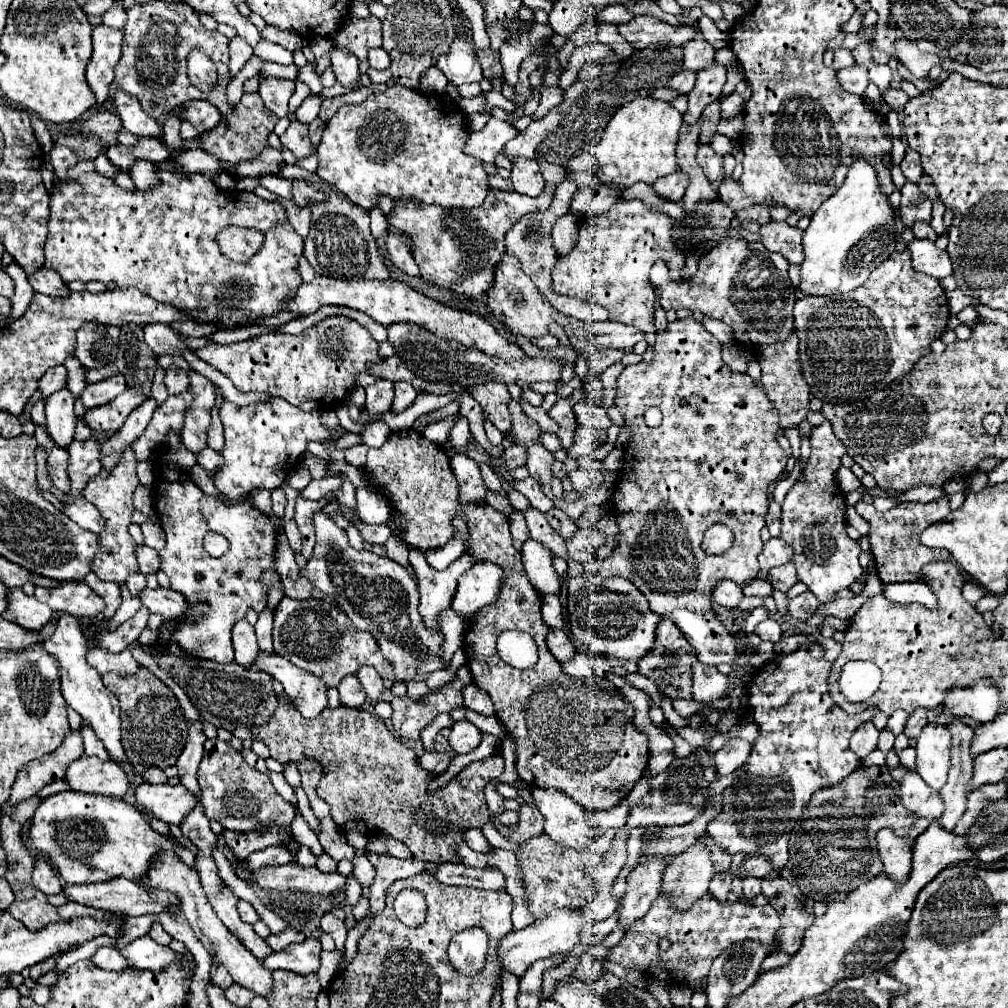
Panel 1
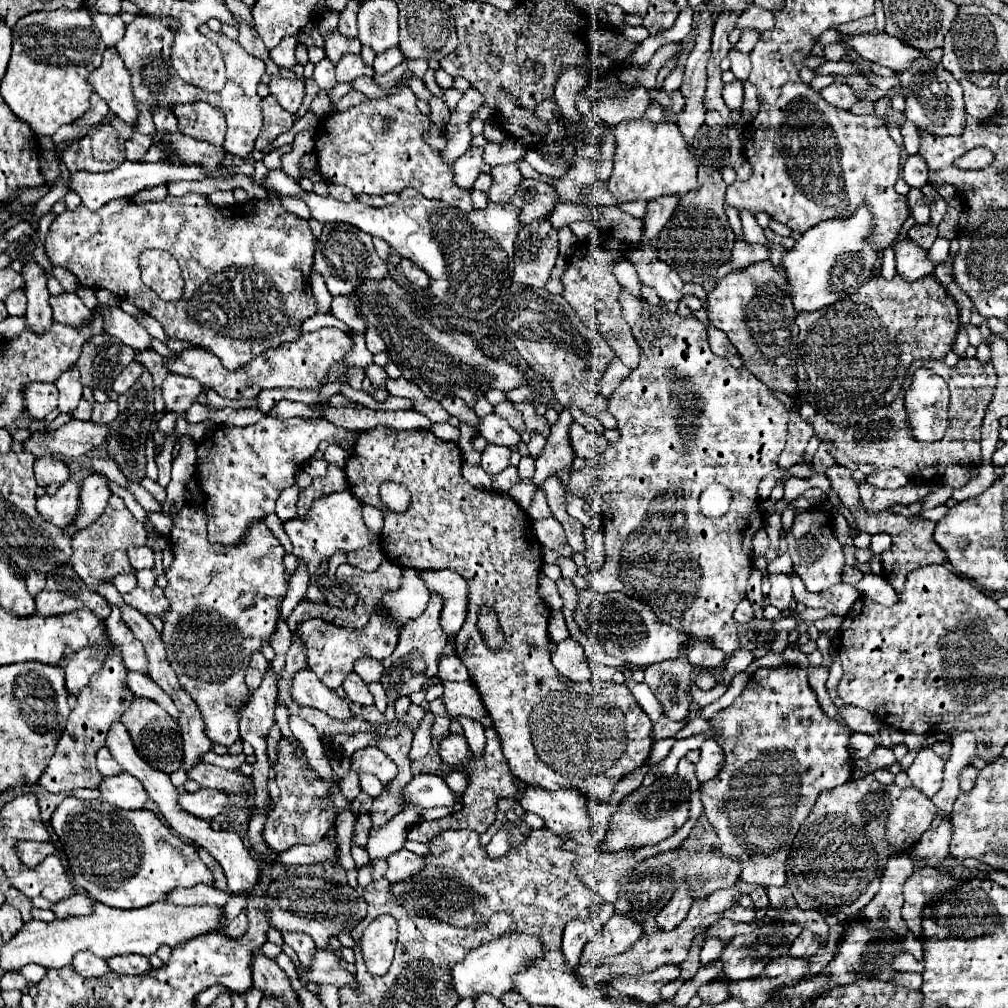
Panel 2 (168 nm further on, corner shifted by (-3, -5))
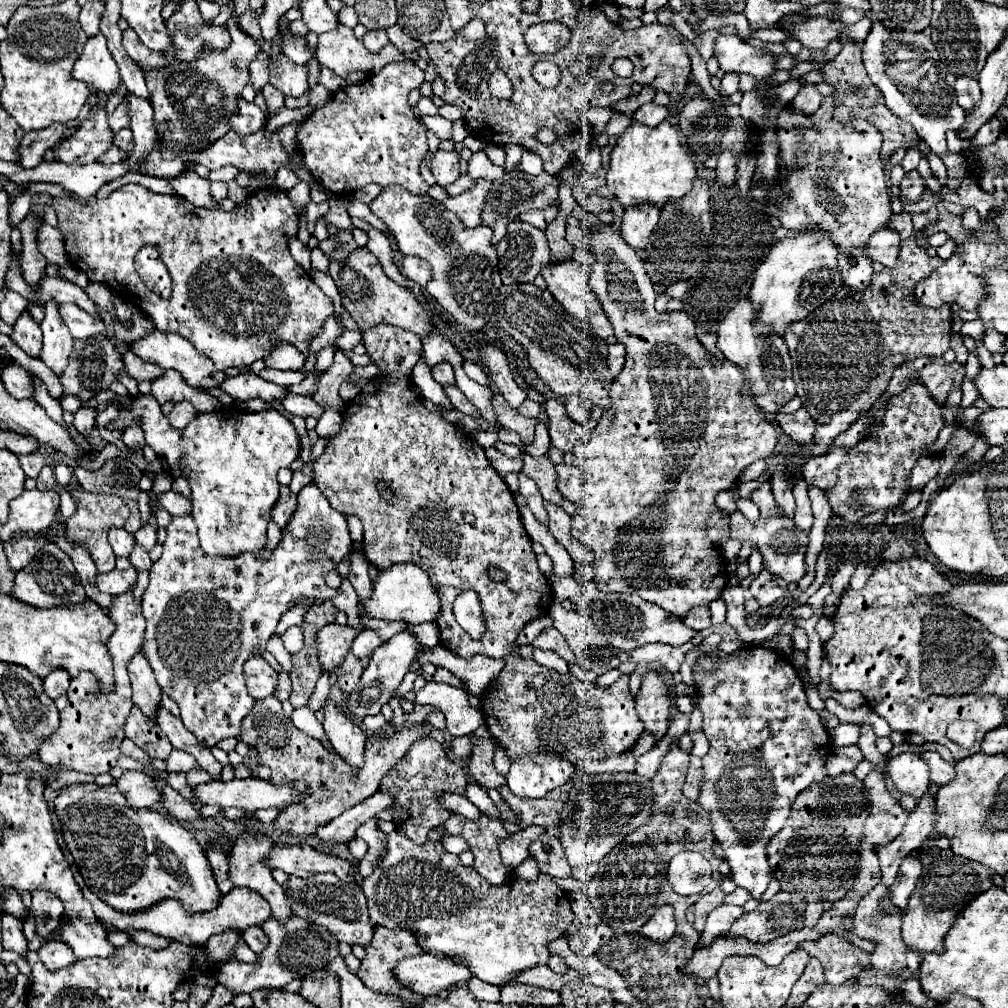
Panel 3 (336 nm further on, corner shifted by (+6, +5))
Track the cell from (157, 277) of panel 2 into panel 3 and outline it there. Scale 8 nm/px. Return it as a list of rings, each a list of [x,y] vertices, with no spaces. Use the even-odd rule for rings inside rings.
[[[142,248],[136,254],[136,272],[140,280],[160,298],[170,300],[172,288],[170,288],[170,276],[168,270],[164,270],[164,264],[160,264],[160,254],[156,248]]]

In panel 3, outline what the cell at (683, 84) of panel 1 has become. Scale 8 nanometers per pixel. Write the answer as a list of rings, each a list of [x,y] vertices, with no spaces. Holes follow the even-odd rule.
[[[648,102],[648,104],[640,106],[640,110],[634,112],[634,122],[640,122],[640,124],[644,124],[644,126],[654,128],[654,126],[658,126],[662,120],[666,120],[666,116],[668,116],[668,108],[656,106],[654,102]]]

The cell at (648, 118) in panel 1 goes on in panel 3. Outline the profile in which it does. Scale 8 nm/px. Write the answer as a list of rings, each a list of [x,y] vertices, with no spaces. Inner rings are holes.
[[[664,120],[656,128],[644,128],[644,124],[632,122],[610,154],[606,184],[624,210],[642,204],[664,208],[668,202],[678,202],[684,198],[690,192],[694,178],[696,166],[684,154],[678,140],[678,130],[670,122]]]

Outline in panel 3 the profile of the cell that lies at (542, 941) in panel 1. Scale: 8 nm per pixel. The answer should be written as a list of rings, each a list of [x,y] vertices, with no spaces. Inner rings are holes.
[[[410,956],[394,964],[392,976],[406,990],[418,992],[422,996],[434,996],[450,986],[466,984],[472,972],[462,964],[452,964],[452,960],[436,960],[436,956]]]

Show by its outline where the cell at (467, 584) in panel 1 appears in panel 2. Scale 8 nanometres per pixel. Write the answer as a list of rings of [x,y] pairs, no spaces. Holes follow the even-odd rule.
[[[423,570],[421,578],[425,578],[429,592],[437,592],[445,598],[441,624],[447,634],[455,636],[467,618],[467,602],[469,602],[467,580],[451,570]]]

